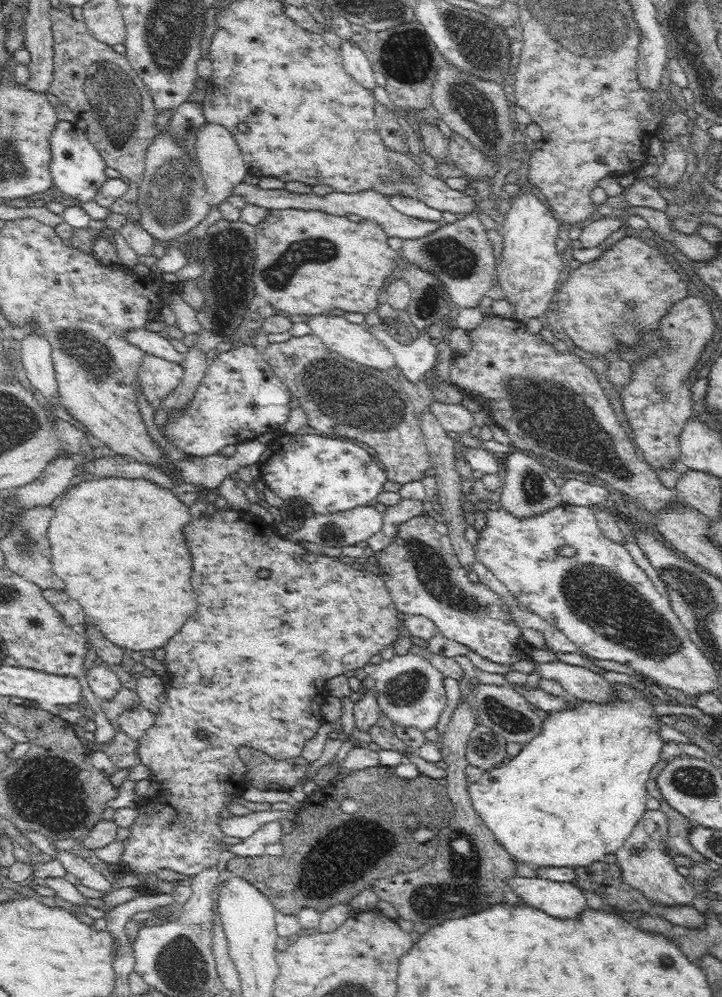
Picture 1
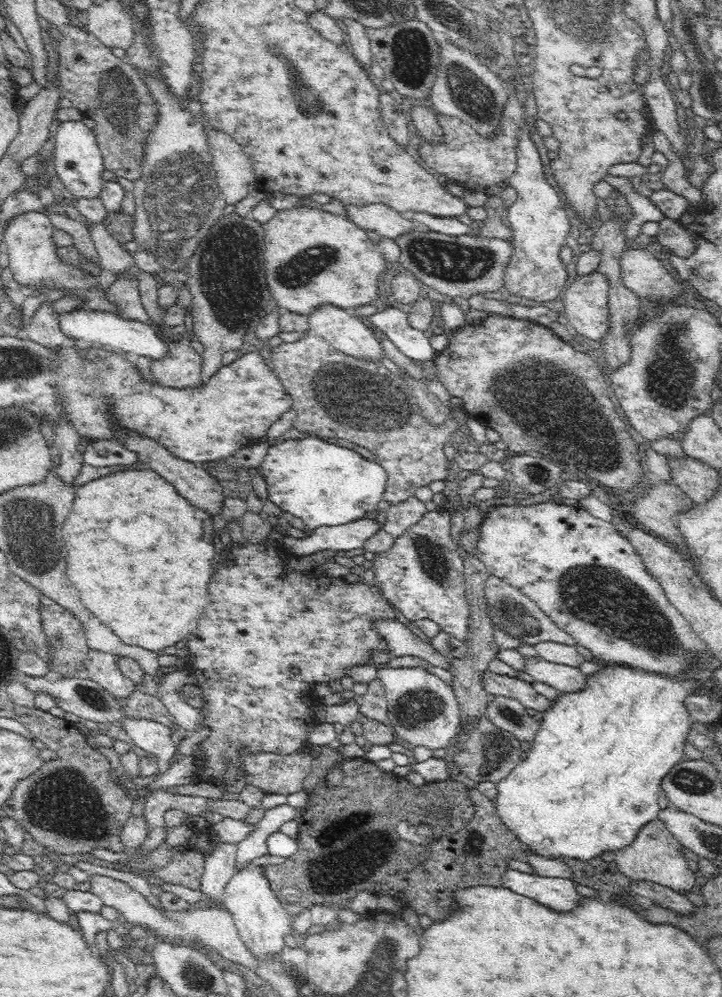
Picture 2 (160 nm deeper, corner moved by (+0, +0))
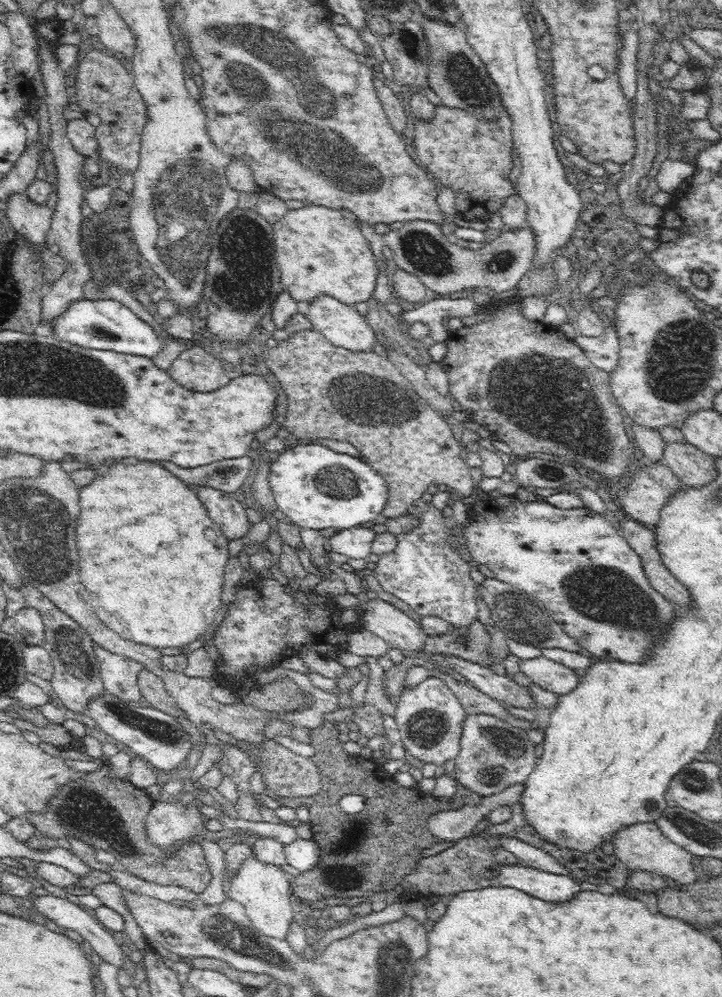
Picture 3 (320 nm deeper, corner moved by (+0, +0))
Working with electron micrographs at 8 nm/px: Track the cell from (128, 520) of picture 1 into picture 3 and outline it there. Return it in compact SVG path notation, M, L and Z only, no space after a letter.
M129 461L104 464L95 469L94 480L88 486L79 487L80 516L78 516L78 528L76 528L76 546L80 554L80 580L82 584L94 594L94 613L108 628L120 634L120 637L131 643L150 645L150 647L169 648L184 647L198 640L210 626L216 622L216 618L222 612L222 586L224 586L224 568L228 564L228 550L226 540L220 536L218 526L210 520L206 508L202 508L202 501L194 487L180 480L172 474L164 465L152 461Z

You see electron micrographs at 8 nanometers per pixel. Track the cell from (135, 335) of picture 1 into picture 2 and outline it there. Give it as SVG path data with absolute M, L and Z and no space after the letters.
M66 312L59 316L59 327L69 340L83 342L90 347L110 348L129 354L134 358L144 355L160 360L166 356L168 350L167 343L158 338L152 326L138 320L124 318L119 312Z

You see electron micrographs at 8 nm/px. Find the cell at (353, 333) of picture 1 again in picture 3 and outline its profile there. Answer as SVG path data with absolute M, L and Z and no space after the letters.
M317 296L310 303L306 316L314 329L338 347L356 352L368 352L372 351L372 346L377 343L375 331L368 325L366 319L352 305L344 304L333 296Z

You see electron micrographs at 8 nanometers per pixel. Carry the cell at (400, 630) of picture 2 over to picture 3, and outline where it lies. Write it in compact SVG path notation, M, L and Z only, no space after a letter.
M367 600L361 627L401 650L421 650L426 635L411 616L384 600Z

